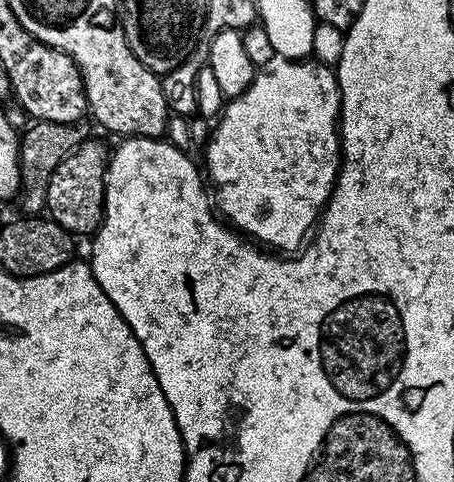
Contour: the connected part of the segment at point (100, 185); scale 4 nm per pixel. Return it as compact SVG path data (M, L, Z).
M87 140L71 152L67 158L52 172L52 180L48 184L46 210L49 217L70 231L75 236L93 235L102 223L106 209L106 163L108 150L98 142Z

